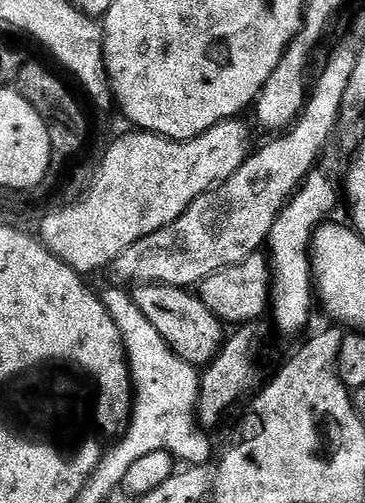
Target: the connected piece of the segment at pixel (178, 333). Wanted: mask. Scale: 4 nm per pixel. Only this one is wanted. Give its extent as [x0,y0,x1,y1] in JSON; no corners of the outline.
[132,283,224,369]

